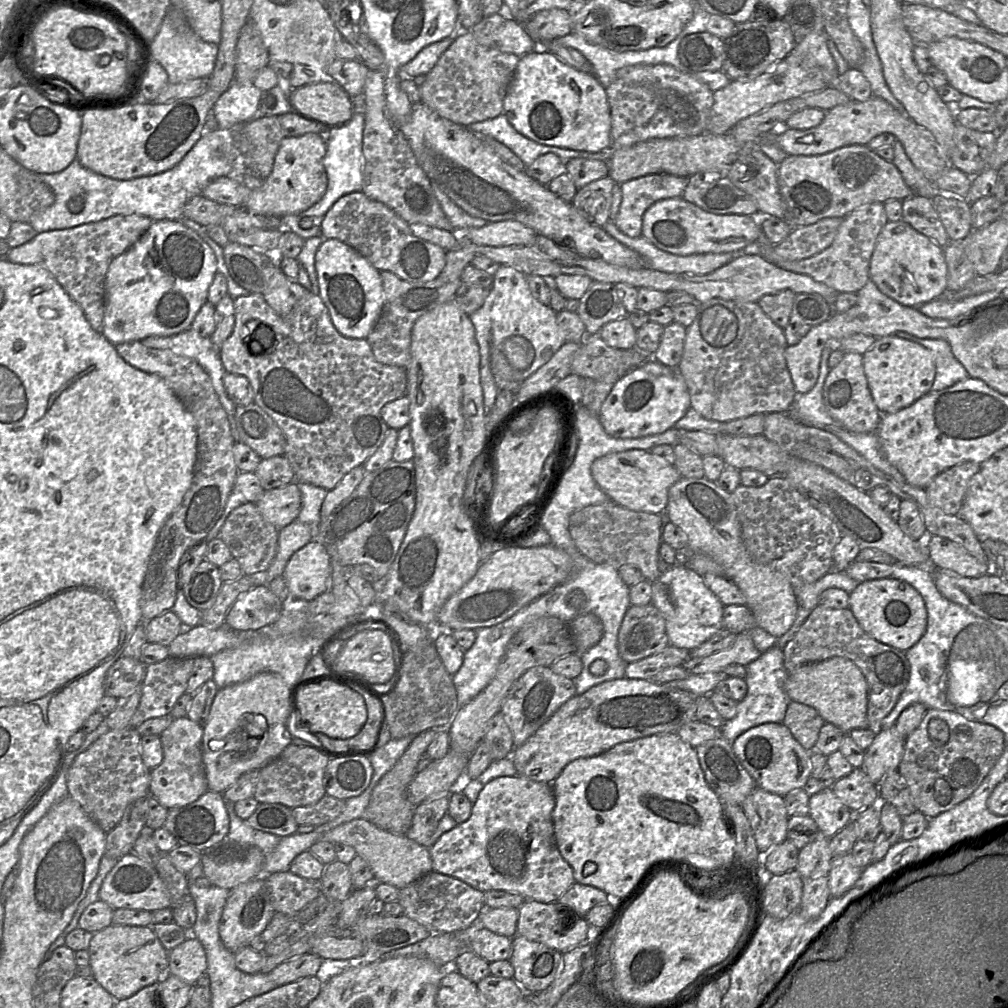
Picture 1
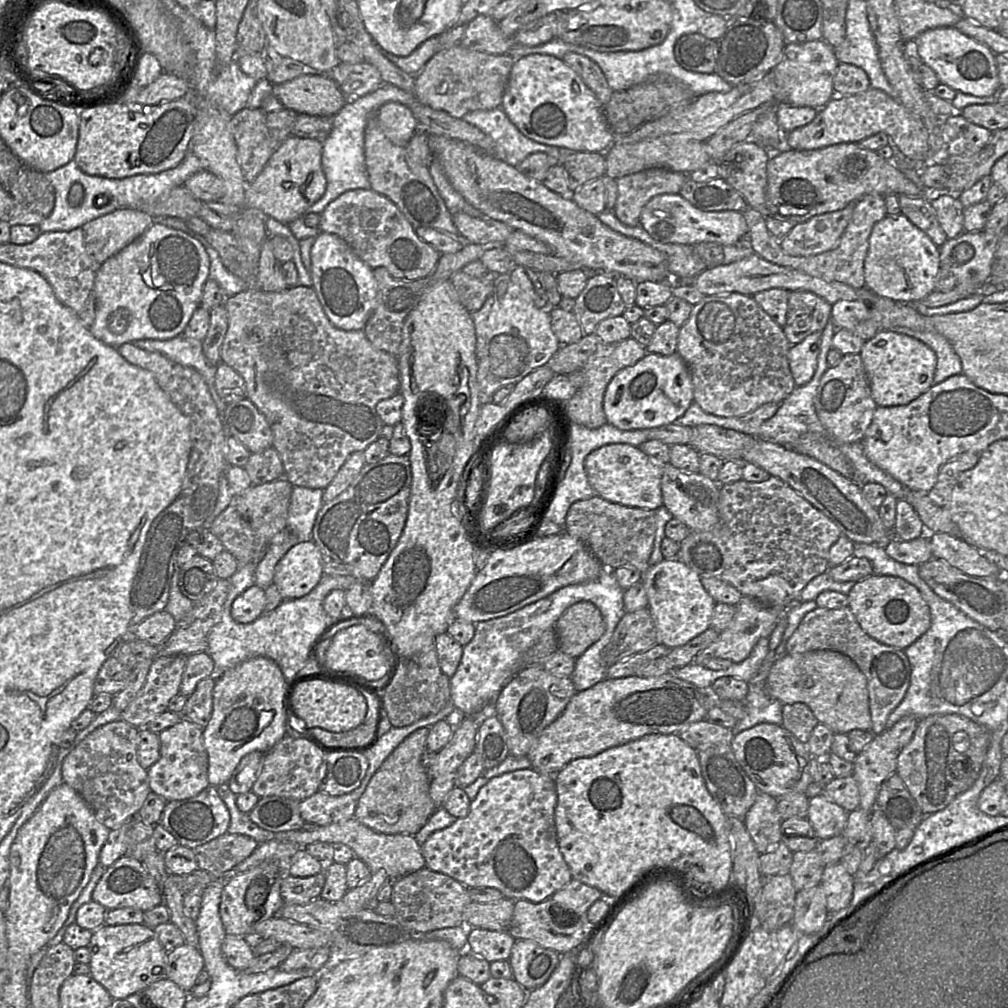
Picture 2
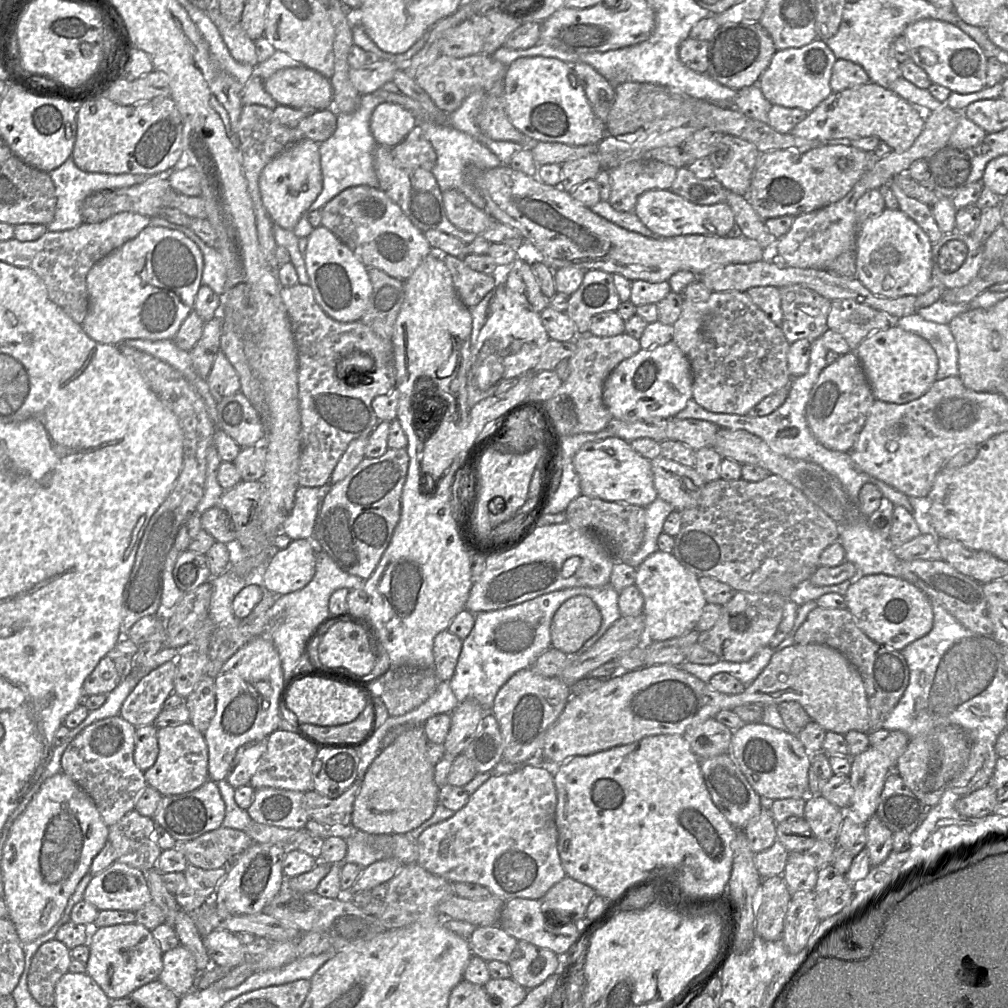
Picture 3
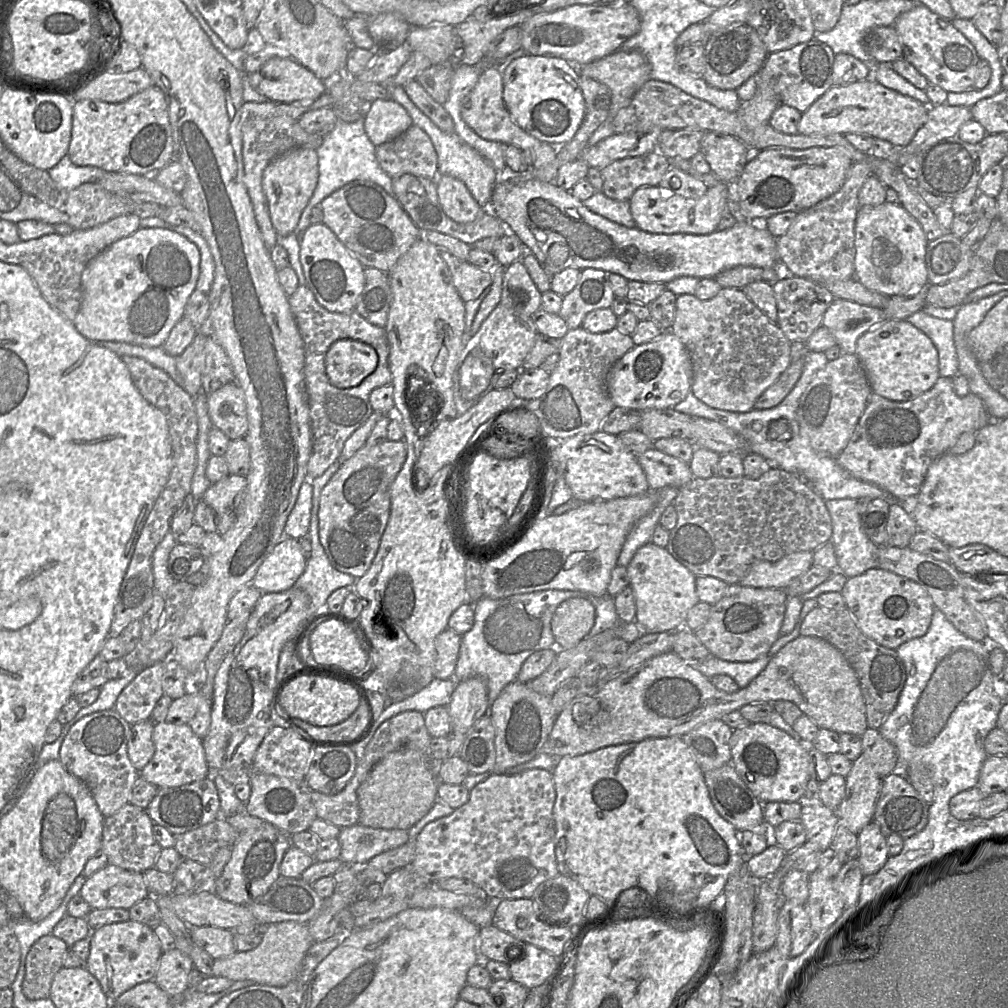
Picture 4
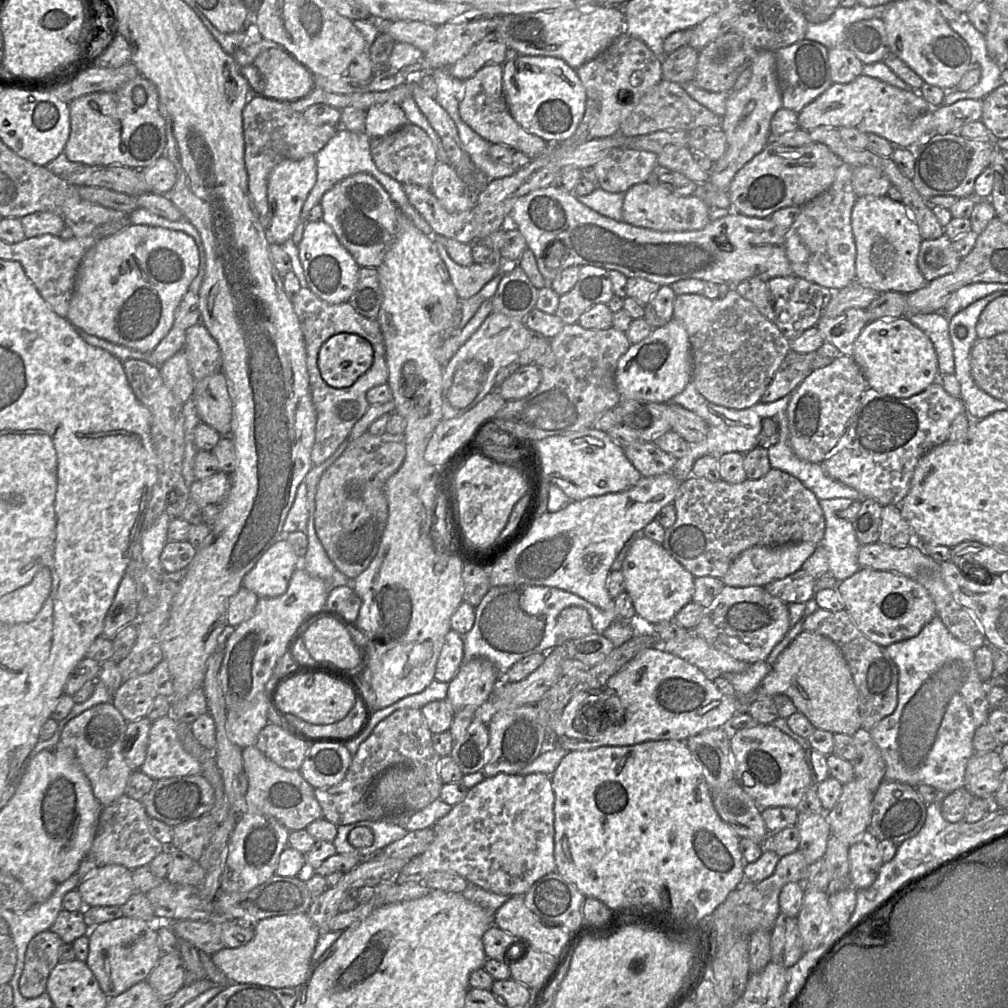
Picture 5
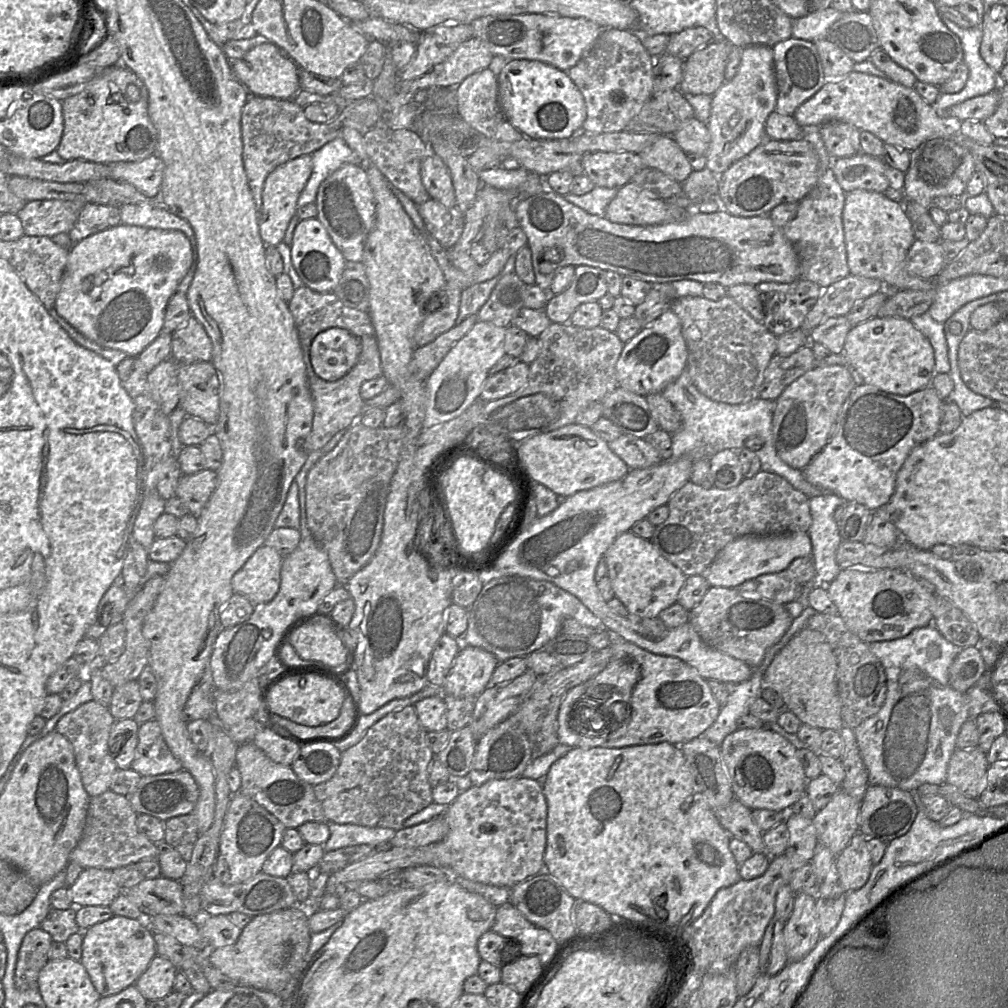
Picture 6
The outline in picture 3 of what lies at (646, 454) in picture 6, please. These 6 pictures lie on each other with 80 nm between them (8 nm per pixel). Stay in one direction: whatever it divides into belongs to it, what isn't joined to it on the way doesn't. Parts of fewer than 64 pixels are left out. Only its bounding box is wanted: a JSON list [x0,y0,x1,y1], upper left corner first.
[650,456,705,512]

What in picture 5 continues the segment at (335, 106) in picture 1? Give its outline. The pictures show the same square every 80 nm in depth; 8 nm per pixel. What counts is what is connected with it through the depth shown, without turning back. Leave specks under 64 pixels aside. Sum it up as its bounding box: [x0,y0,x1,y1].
[240,48,315,102]

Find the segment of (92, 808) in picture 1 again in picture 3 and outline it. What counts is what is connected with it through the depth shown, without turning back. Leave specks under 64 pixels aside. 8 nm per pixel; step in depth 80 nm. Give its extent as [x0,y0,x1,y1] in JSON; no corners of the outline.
[61,715,147,826]

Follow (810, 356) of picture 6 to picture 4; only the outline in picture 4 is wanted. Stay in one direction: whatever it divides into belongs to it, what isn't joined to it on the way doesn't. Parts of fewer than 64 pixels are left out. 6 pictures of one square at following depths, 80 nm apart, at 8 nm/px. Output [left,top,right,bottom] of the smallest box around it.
[754,360,804,410]

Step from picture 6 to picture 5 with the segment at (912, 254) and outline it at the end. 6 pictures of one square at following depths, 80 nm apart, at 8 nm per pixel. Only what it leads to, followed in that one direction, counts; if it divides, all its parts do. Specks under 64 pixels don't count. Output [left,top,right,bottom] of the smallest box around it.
[917,234,961,282]

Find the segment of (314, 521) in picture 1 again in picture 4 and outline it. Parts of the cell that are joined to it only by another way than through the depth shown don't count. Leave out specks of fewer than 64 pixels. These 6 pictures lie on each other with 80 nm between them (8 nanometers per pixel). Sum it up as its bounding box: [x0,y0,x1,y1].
[284,480,313,539]

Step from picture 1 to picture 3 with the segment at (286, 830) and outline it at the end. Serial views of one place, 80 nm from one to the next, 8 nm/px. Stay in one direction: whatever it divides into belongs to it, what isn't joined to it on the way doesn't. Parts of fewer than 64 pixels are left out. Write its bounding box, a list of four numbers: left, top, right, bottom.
[247,787,309,829]

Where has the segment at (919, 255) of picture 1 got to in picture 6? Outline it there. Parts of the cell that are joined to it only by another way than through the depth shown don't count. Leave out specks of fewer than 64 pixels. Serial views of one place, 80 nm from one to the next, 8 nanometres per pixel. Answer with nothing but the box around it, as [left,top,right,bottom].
[842,189,935,290]

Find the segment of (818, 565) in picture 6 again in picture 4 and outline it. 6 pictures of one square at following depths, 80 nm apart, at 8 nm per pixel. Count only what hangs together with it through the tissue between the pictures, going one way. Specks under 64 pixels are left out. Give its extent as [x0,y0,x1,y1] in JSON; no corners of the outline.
[801,499,878,599]

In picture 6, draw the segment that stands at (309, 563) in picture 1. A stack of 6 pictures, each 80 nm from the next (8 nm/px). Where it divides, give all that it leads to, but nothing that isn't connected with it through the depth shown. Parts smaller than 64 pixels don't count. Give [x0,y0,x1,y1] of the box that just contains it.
[232,547,283,605]

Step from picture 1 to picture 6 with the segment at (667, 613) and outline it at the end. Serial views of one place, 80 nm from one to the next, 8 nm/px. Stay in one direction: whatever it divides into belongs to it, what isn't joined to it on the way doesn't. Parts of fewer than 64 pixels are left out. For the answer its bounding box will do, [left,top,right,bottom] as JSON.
[603,530,687,617]

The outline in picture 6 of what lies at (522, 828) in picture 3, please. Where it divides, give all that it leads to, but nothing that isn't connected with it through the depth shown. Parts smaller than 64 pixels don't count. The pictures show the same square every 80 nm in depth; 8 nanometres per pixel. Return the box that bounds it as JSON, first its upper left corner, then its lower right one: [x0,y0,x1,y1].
[442,776,547,887]

